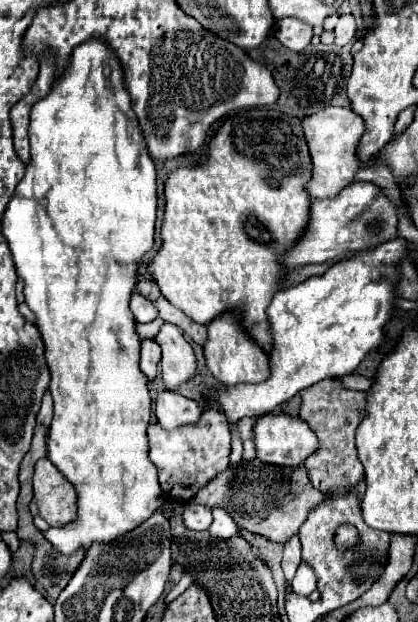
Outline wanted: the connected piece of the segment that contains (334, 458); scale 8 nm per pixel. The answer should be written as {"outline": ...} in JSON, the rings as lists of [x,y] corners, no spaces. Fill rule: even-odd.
{"outline":[[[337,378],[321,380],[305,390],[301,390],[301,420],[309,424],[309,428],[317,434],[321,442],[321,450],[315,456],[305,460],[305,468],[313,486],[321,492],[349,492],[353,490],[363,478],[363,464],[357,458],[355,448],[355,430],[365,416],[367,406],[367,392],[349,390]]]}

